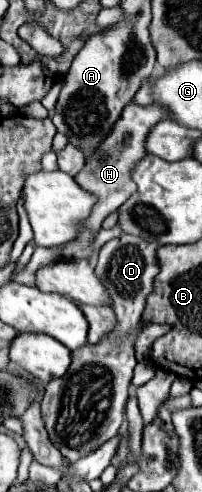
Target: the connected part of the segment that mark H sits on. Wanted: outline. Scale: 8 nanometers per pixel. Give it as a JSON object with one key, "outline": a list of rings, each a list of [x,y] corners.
{"outline":[[[130,102],[122,116],[118,118],[118,122],[114,124],[112,132],[108,134],[108,138],[100,144],[100,148],[92,154],[92,158],[84,164],[84,168],[76,174],[76,182],[98,196],[98,202],[88,218],[88,222],[84,222],[82,230],[98,230],[102,220],[118,210],[118,206],[122,206],[122,202],[126,202],[126,198],[134,192],[134,180],[132,180],[132,170],[134,166],[146,156],[146,134],[150,134],[150,130],[162,120],[166,118],[166,110],[162,110],[162,106],[140,106],[136,102]]]}

